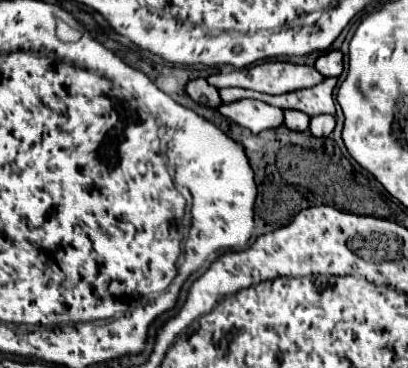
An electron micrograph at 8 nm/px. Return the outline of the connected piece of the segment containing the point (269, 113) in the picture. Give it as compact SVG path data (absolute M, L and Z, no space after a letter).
M253 99L221 103L219 113L229 117L231 121L239 123L241 127L251 129L253 133L259 133L267 127L283 125L283 111L279 111L279 107L267 105L263 101L253 101Z

